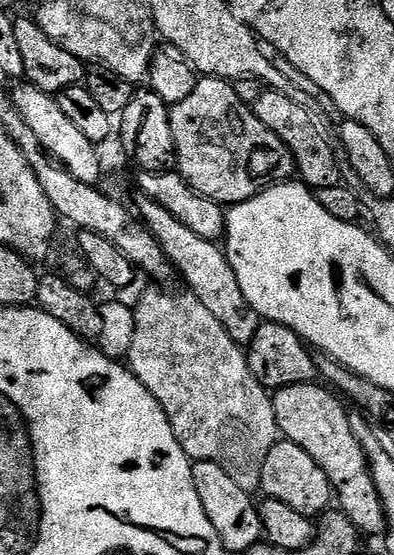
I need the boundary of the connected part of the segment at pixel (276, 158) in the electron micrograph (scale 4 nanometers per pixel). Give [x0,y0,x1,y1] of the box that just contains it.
[170,78,296,205]

